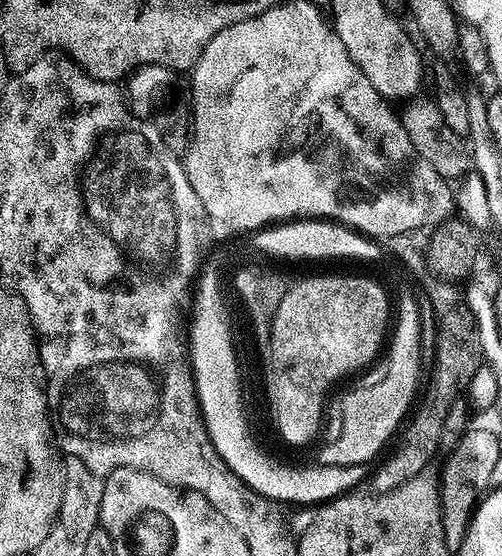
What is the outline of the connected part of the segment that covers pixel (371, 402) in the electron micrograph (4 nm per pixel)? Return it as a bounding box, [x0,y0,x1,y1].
[320,322,423,465]

